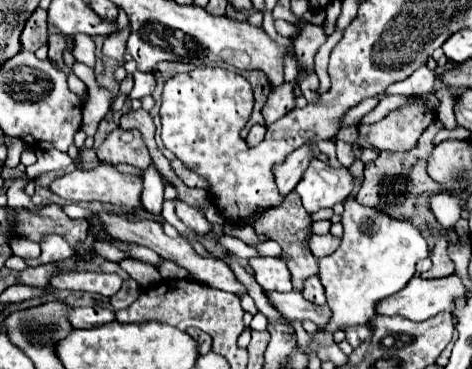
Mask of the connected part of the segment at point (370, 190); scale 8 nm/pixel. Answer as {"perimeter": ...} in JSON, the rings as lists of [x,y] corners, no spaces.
{"perimeter":[[[435,121],[433,125],[429,125],[429,129],[425,129],[425,133],[419,137],[413,149],[403,153],[383,151],[377,161],[367,163],[365,181],[357,193],[357,201],[367,207],[387,209],[387,213],[391,213],[393,217],[411,217],[411,223],[415,223],[415,227],[423,231],[425,229],[439,231],[435,219],[431,219],[431,211],[427,209],[427,189],[435,189],[435,193],[441,193],[443,189],[439,189],[439,185],[435,185],[431,177],[427,177],[425,169],[427,169],[427,157],[433,151],[433,137],[441,127],[443,127],[441,121]]]}

